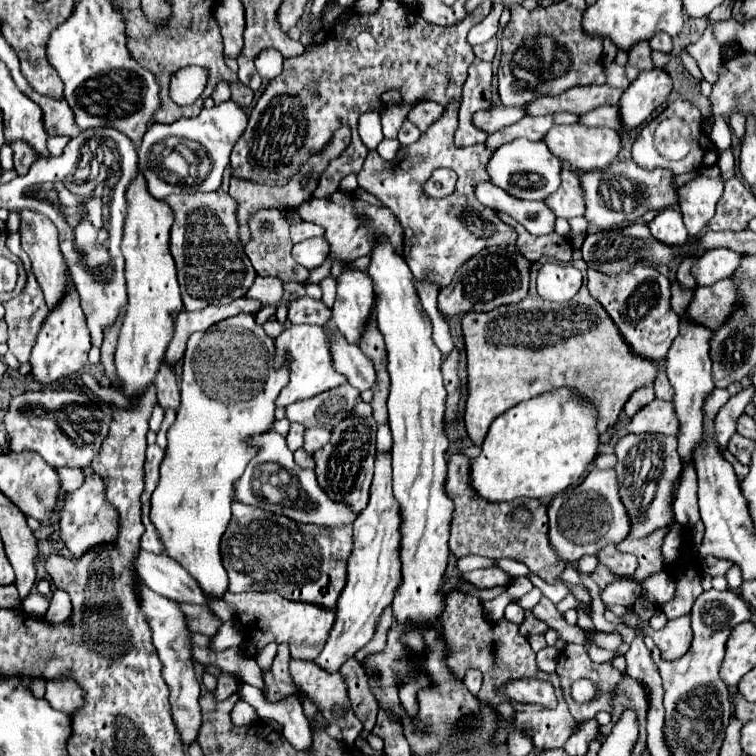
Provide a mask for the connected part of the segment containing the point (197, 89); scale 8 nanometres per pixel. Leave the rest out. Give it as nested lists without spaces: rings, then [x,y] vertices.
[[[187,66],[181,68],[171,78],[169,96],[173,98],[173,102],[177,102],[181,106],[193,104],[203,94],[207,78],[208,72],[203,67]]]

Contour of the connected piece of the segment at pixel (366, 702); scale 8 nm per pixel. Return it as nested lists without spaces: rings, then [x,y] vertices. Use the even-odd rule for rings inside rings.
[[[351,658],[343,664],[339,673],[345,678],[345,684],[349,688],[349,700],[357,718],[363,722],[365,730],[373,730],[377,718],[377,700],[369,690],[369,678],[365,670],[355,658]]]

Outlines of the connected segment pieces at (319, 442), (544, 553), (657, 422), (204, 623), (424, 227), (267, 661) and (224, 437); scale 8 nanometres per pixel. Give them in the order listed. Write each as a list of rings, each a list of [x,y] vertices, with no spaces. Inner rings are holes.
[[[309,428],[305,432],[305,444],[303,444],[303,448],[309,454],[313,454],[317,448],[325,446],[325,442],[329,442],[329,438],[331,438],[331,430],[325,430],[325,428]]]
[[[457,452],[449,458],[449,474],[447,474],[447,494],[455,502],[455,514],[451,522],[451,538],[449,538],[449,548],[457,558],[469,556],[469,554],[479,554],[479,556],[489,556],[489,558],[513,558],[529,566],[533,574],[537,574],[541,580],[547,584],[563,584],[571,590],[571,594],[583,602],[589,604],[591,596],[587,588],[569,584],[561,580],[563,570],[567,568],[561,558],[557,558],[557,552],[553,552],[553,546],[547,536],[547,508],[543,502],[533,500],[525,502],[525,506],[533,512],[533,522],[529,526],[513,524],[509,522],[509,512],[515,506],[515,502],[485,502],[485,498],[477,498],[473,490],[469,490],[469,462],[471,458]]]
[[[653,400],[651,404],[643,406],[627,424],[629,432],[661,432],[677,436],[677,412],[673,410],[673,402]]]
[[[181,604],[181,610],[187,618],[187,626],[191,632],[199,632],[205,636],[215,636],[221,628],[221,620],[207,608],[207,606],[195,606],[195,604]]]
[[[459,106],[445,108],[445,114],[429,126],[429,130],[411,144],[402,146],[394,160],[384,161],[373,150],[367,154],[367,160],[357,174],[359,186],[377,196],[401,222],[405,230],[405,248],[403,258],[415,278],[429,278],[439,286],[447,286],[453,280],[453,274],[477,252],[487,246],[507,246],[515,244],[515,230],[505,224],[497,212],[477,202],[473,186],[477,182],[487,182],[487,162],[493,154],[485,144],[455,148],[453,132],[457,128],[457,110]],[[451,168],[459,174],[455,192],[447,198],[433,200],[423,196],[423,185],[429,180],[434,170]],[[433,276],[433,278],[431,278]]]
[[[271,642],[269,646],[265,646],[265,648],[261,650],[261,654],[257,654],[257,656],[255,656],[255,660],[257,660],[259,668],[261,668],[261,670],[269,670],[269,666],[271,666],[271,662],[273,662],[275,654],[277,654],[277,644],[275,644],[275,642]]]
[[[253,314],[221,320],[209,330],[193,334],[187,342],[181,406],[175,424],[167,432],[167,450],[159,468],[161,478],[151,496],[151,520],[159,530],[167,556],[193,574],[211,598],[221,598],[227,590],[219,542],[231,520],[235,482],[257,454],[257,446],[249,440],[273,426],[275,400],[289,382],[289,354],[285,354],[281,368],[269,366],[269,358],[275,356],[275,338],[267,336]]]

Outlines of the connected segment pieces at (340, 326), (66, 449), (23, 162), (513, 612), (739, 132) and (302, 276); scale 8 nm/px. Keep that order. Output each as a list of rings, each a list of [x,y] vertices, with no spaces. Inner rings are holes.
[[[345,266],[337,278],[333,324],[349,342],[359,342],[365,320],[371,314],[371,306],[373,282],[369,282],[369,274]]]
[[[71,390],[25,392],[11,400],[5,414],[5,430],[13,452],[31,450],[53,468],[87,468],[99,454],[107,436],[111,416],[89,396]]]
[[[13,142],[11,148],[13,148],[15,170],[19,176],[25,176],[29,172],[29,166],[37,160],[37,154],[29,146],[25,146],[25,142]]]
[[[515,602],[507,604],[507,608],[505,608],[505,618],[507,618],[509,622],[521,624],[521,620],[523,620],[523,608],[521,608],[519,604],[515,604]]]
[[[733,112],[733,114],[729,116],[728,124],[736,137],[741,141],[745,134],[745,117],[739,114],[739,112]]]
[[[259,210],[251,220],[251,242],[245,246],[245,254],[249,256],[253,268],[259,276],[277,276],[283,282],[303,282],[309,278],[309,270],[301,264],[297,264],[291,256],[291,236],[289,236],[289,224],[285,220],[285,214],[281,210]]]

